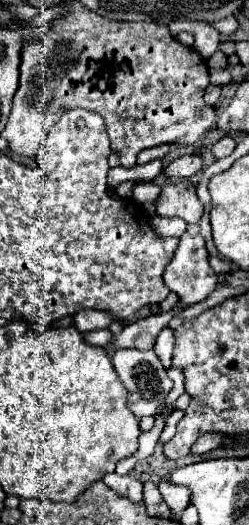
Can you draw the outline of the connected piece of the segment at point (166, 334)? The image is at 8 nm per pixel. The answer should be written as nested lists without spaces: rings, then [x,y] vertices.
[[[165,327],[157,335],[157,353],[159,353],[159,359],[161,359],[161,363],[163,363],[165,369],[171,367],[171,351],[173,351],[173,345],[175,345],[173,331],[169,327]]]

